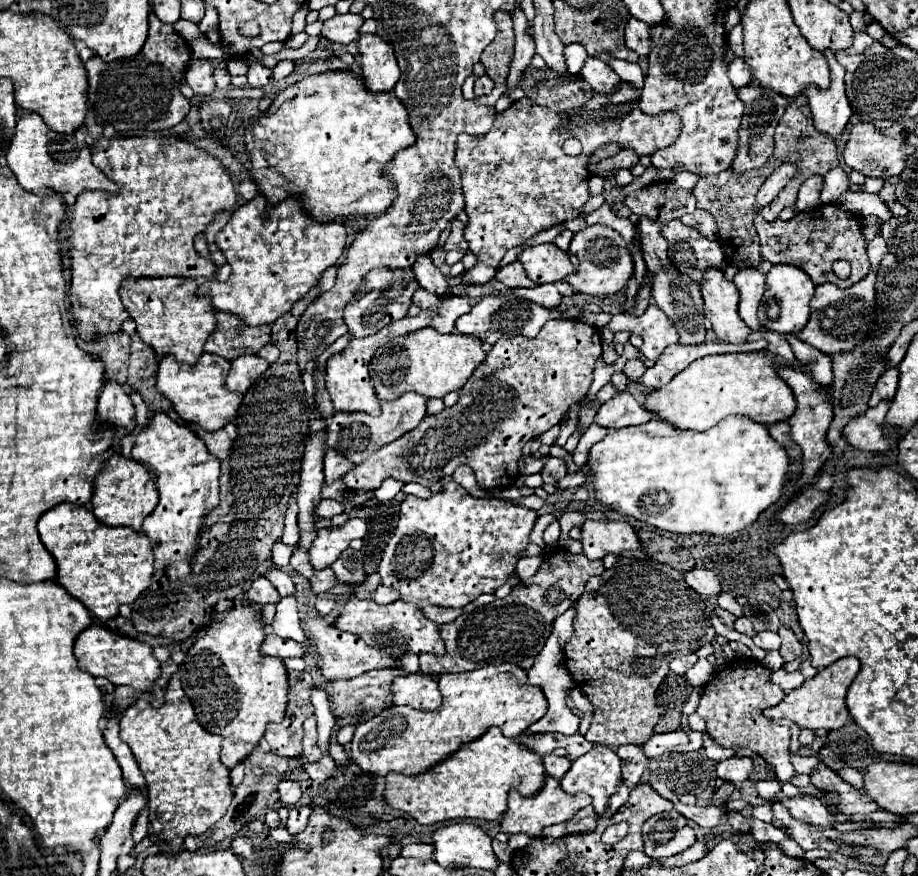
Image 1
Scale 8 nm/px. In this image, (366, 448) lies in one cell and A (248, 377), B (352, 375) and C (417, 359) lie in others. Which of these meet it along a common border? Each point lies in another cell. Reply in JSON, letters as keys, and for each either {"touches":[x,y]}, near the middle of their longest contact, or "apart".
{"A":"apart","B":{"touches":[362,411]},"C":{"touches":[406,392]}}

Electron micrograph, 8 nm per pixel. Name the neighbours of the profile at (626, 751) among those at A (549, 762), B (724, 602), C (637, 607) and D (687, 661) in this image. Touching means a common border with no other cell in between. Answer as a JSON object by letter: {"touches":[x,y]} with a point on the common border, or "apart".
{"A":"apart","B":"apart","C":{"touches":[629,743]},"D":"apart"}

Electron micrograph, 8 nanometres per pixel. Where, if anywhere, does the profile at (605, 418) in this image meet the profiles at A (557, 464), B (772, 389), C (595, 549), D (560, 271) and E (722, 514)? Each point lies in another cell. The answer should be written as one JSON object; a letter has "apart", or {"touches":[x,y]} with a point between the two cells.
{"A":"apart","B":{"touches":[647,409]},"C":"apart","D":"apart","E":{"touches":[632,424]}}

